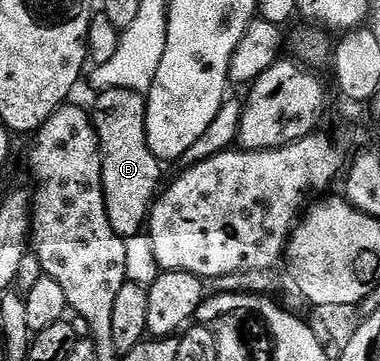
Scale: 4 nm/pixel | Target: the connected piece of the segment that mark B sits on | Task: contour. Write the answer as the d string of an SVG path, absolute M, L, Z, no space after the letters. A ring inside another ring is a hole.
M114 88L98 93L94 97L95 108L93 107L93 119L95 122L95 132L99 136L99 148L103 151L103 193L107 203L107 213L109 214L109 226L119 236L138 236L144 231L151 215L151 205L157 199L161 183L159 179L163 176L164 165L149 150L147 141L147 98L142 92L125 90L124 88Z

